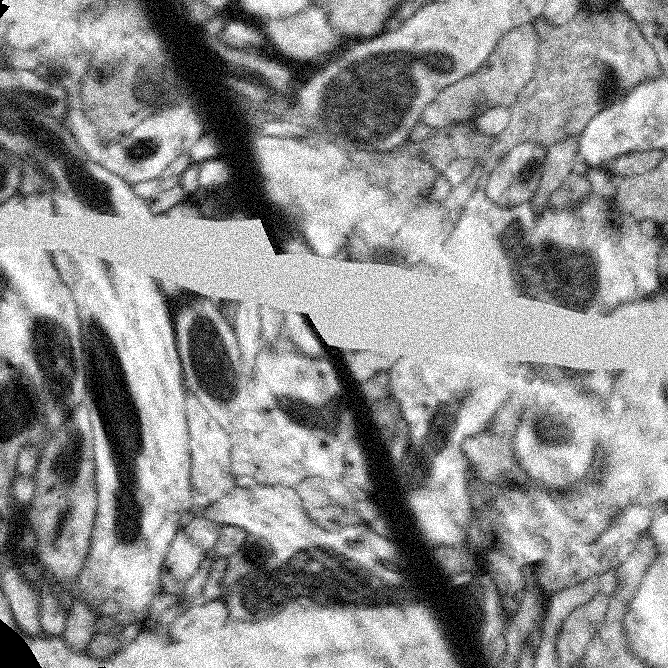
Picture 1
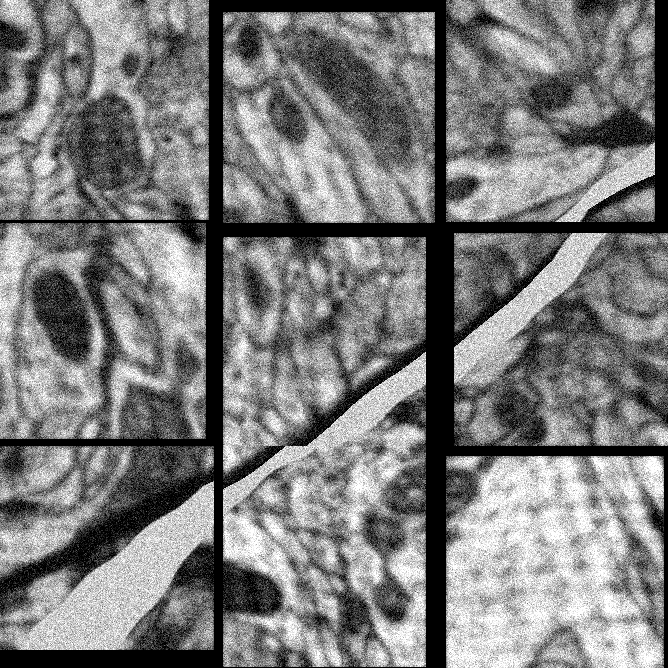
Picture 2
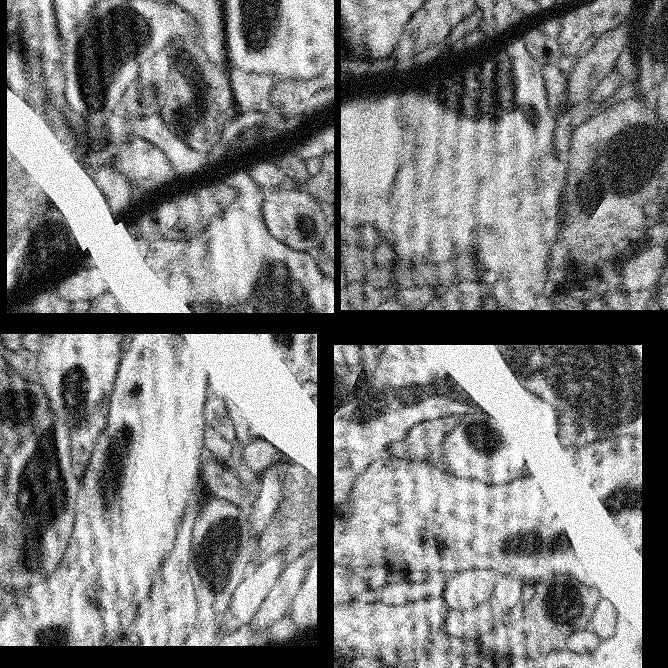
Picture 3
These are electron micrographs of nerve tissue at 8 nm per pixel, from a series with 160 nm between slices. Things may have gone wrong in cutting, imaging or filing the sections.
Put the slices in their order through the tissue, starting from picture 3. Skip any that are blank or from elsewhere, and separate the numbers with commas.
3, 1, 2

